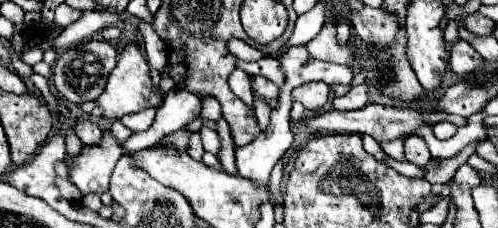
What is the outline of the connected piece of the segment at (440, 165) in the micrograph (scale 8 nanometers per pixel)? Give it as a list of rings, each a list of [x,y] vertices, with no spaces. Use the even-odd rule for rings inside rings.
[[[480,141],[470,142],[466,148],[462,148],[456,156],[446,158],[446,160],[430,160],[424,166],[424,180],[428,180],[430,184],[446,184],[448,176],[454,176],[454,172],[458,170],[458,166],[466,164],[468,156],[476,152],[476,147]]]

